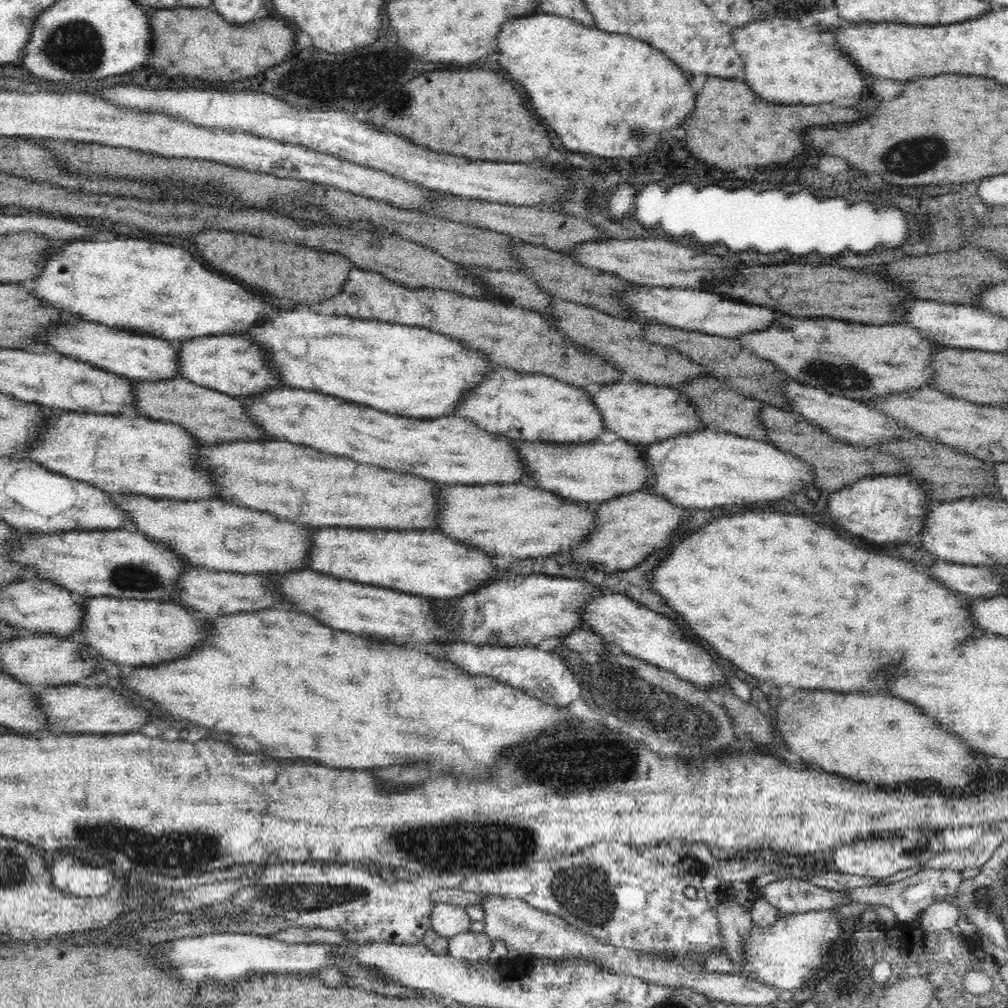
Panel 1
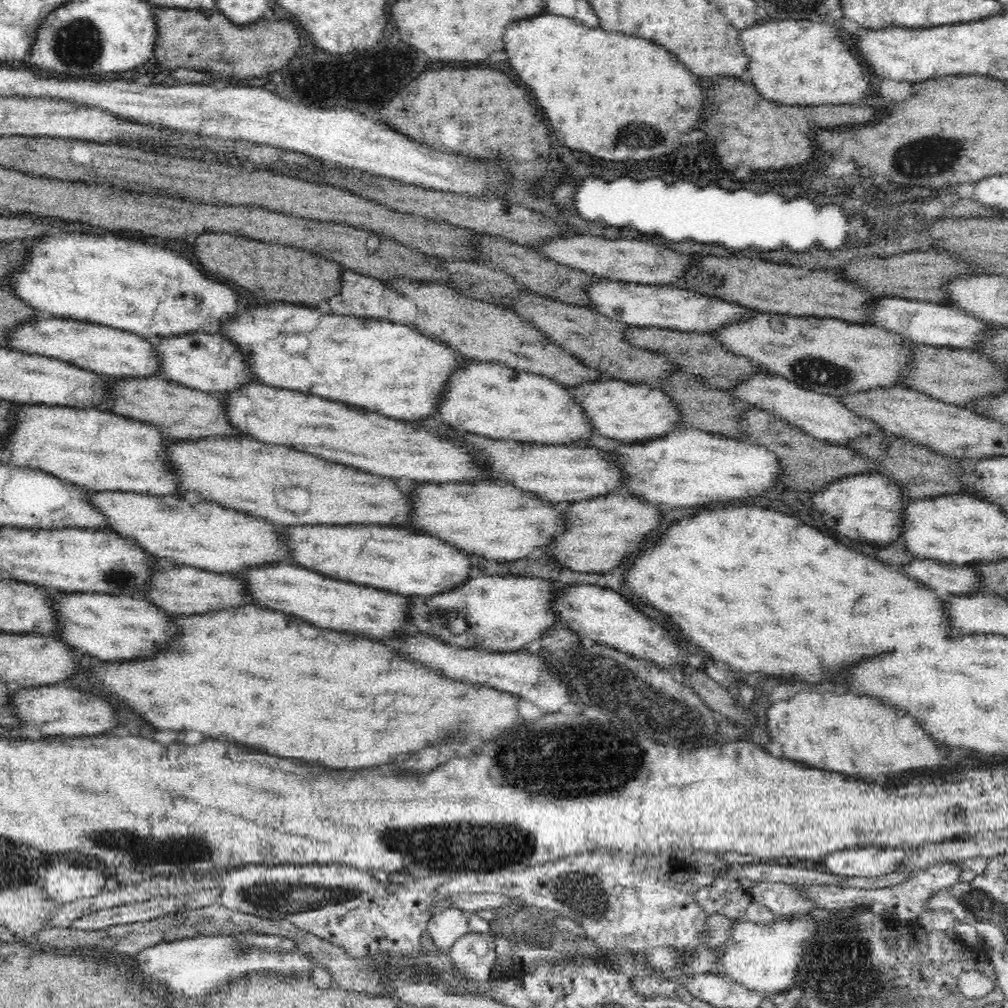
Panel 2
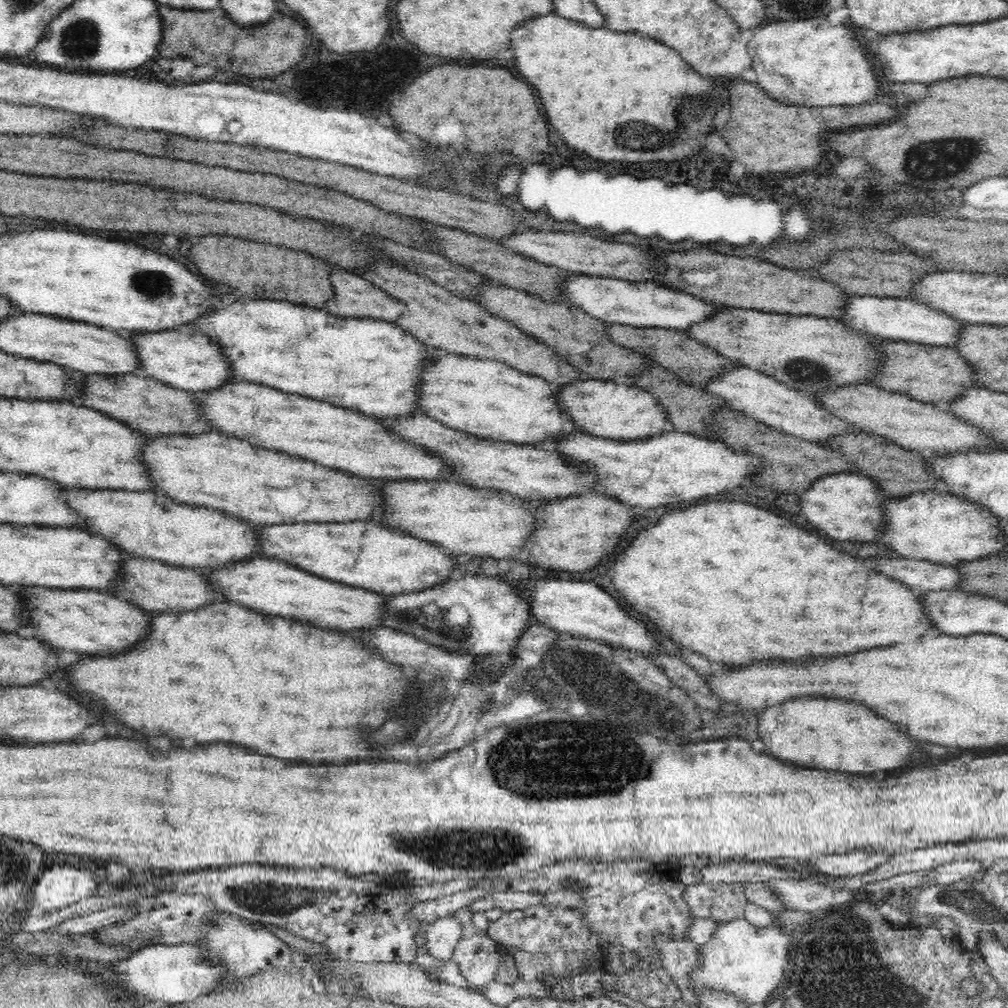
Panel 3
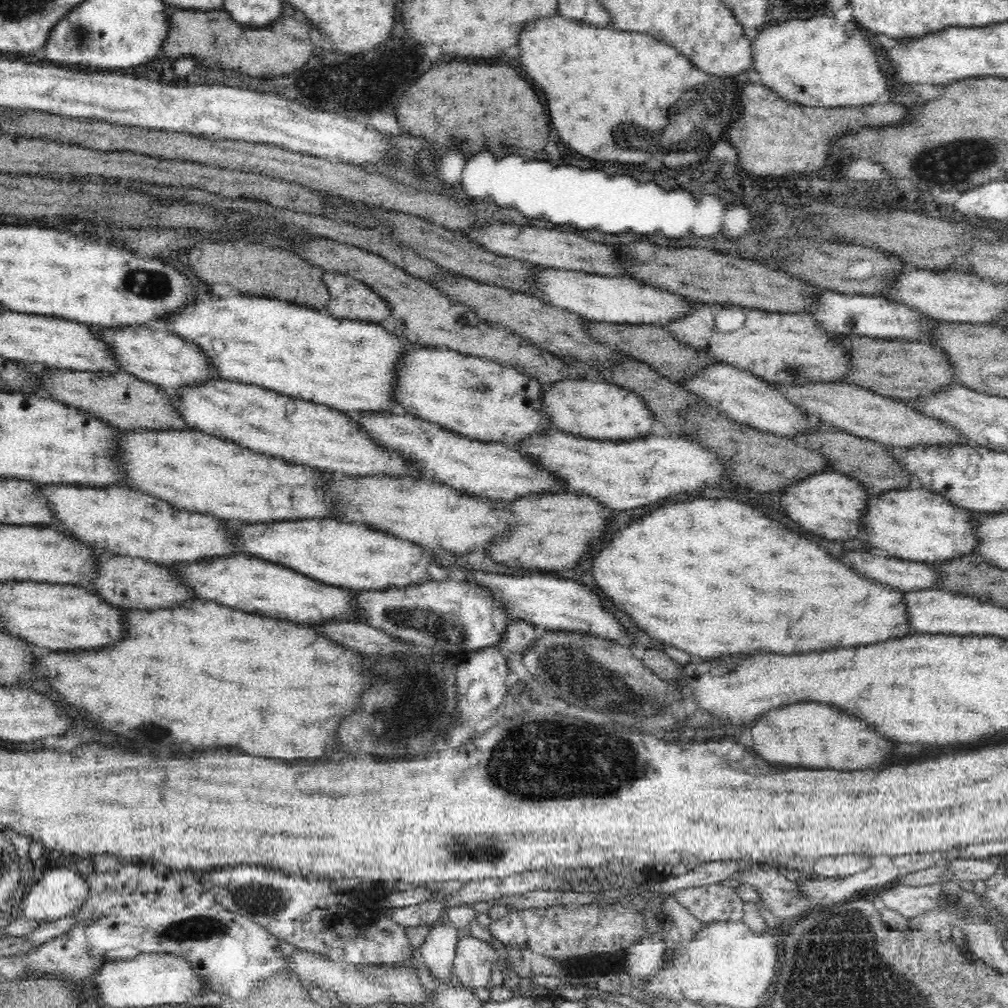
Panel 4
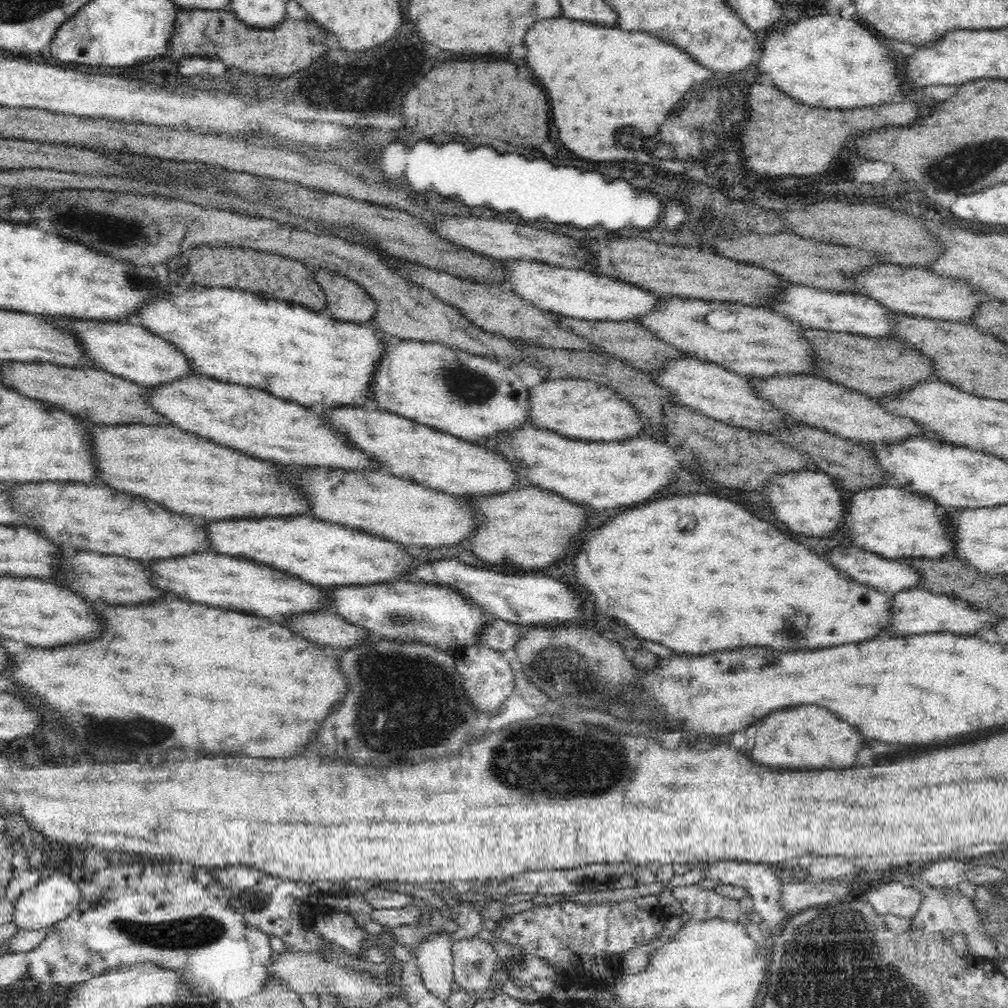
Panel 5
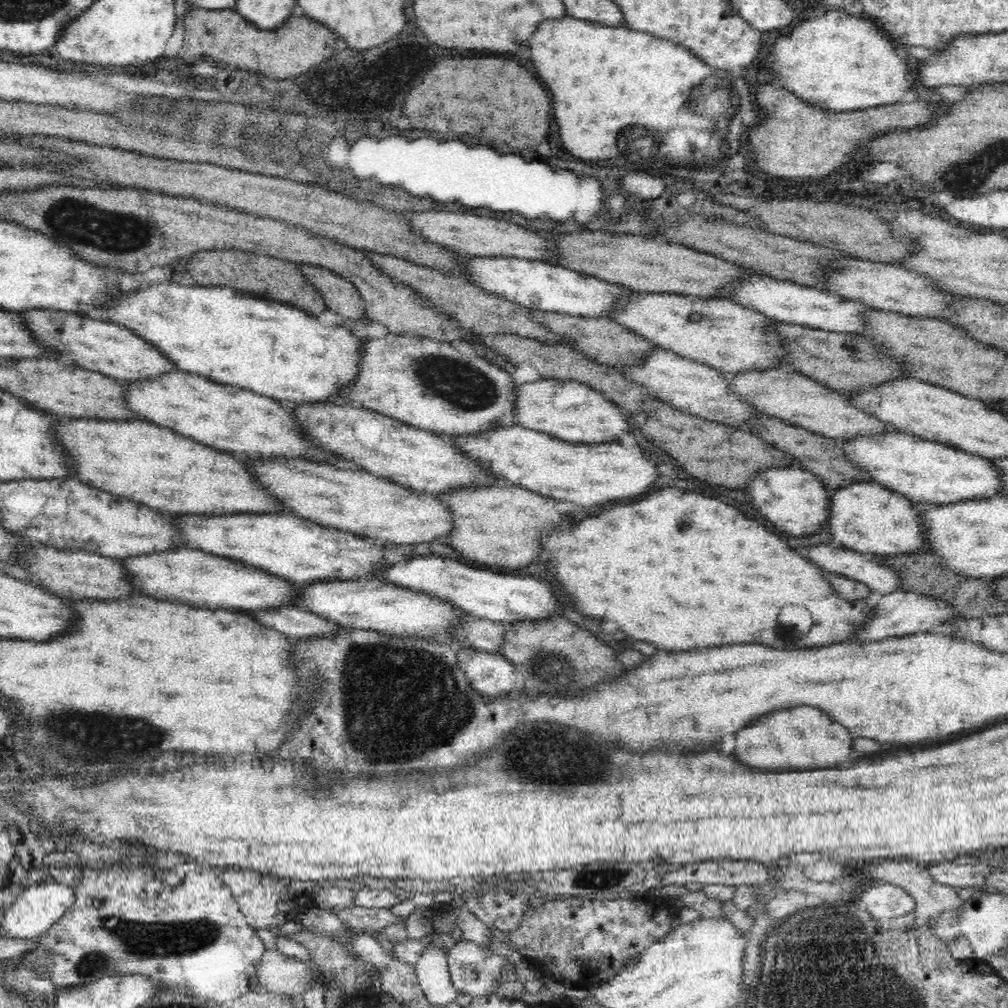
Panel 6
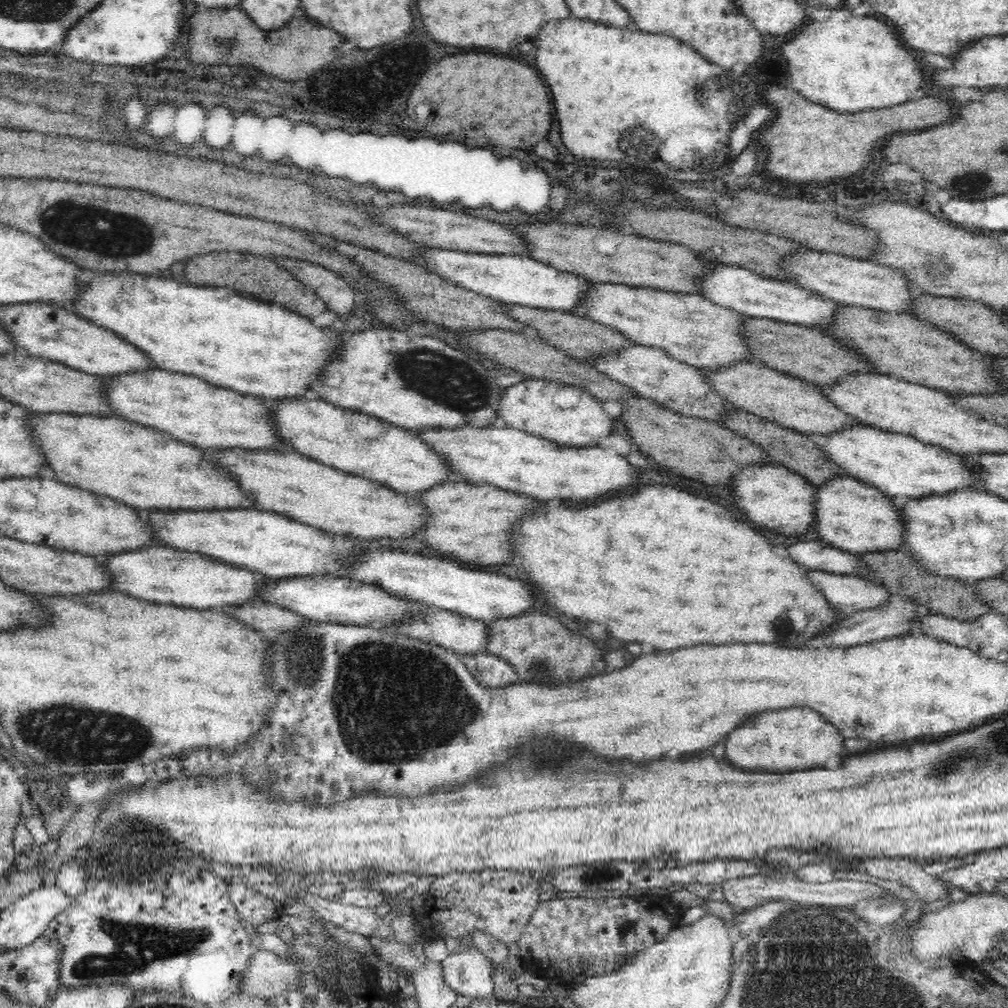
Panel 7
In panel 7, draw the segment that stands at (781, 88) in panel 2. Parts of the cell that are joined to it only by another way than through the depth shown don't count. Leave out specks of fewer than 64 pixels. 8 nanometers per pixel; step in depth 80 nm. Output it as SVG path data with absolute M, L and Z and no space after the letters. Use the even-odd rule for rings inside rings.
M840 9L824 22L812 22L780 48L794 90L806 100L836 112L860 112L906 102L920 86L920 70L898 38L880 20L856 18Z

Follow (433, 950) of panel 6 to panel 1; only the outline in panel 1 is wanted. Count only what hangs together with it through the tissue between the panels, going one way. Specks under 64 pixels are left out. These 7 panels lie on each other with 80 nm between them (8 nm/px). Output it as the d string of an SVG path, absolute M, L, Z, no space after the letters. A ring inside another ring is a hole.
M452 902L435 903L431 912L432 930L441 937L450 938L470 928L466 909Z

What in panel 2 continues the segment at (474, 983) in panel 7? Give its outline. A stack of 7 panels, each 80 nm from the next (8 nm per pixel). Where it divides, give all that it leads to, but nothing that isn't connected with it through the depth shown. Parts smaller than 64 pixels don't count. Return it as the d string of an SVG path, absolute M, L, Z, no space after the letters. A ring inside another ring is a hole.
M489 931L463 934L448 950L452 963L466 977L487 979L493 973L496 939Z

